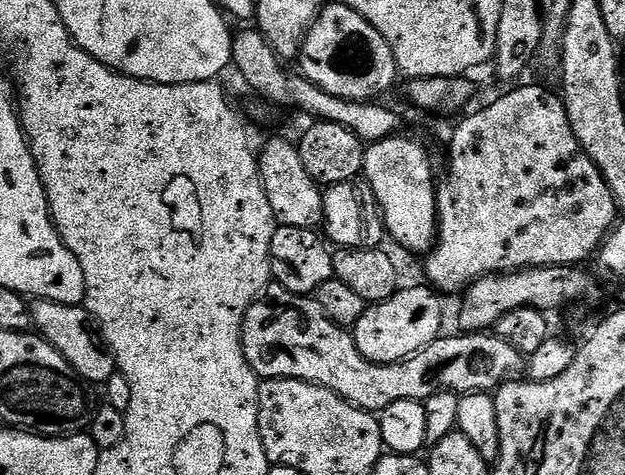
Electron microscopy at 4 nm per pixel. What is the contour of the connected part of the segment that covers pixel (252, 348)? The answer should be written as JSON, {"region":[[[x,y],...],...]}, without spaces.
{"region":[[[275,283],[266,290],[264,296],[254,301],[243,317],[243,350],[249,367],[253,367],[256,377],[270,379],[297,379],[325,387],[349,404],[376,415],[383,412],[389,403],[401,403],[401,399],[428,401],[438,393],[491,393],[504,381],[522,374],[525,369],[524,354],[517,352],[505,339],[487,331],[463,331],[460,337],[441,335],[429,347],[417,351],[404,361],[394,361],[392,365],[373,363],[361,355],[354,336],[340,325],[334,325],[321,311],[317,302],[307,295],[291,293],[282,285]]]}

